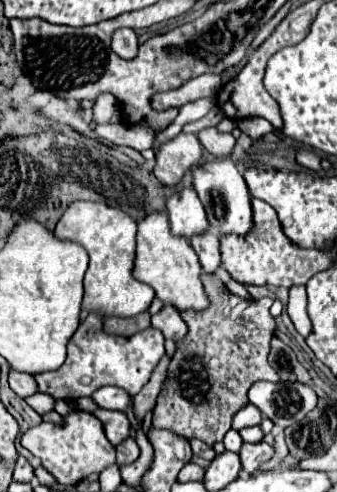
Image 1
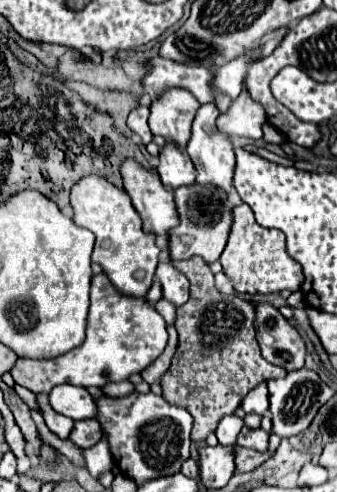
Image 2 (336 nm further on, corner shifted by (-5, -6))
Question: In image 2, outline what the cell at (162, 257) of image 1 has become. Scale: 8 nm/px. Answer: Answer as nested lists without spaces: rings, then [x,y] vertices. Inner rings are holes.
[[[127,159],[123,163],[123,169],[121,169],[121,175],[123,175],[123,185],[125,185],[125,191],[129,193],[131,201],[133,201],[133,207],[137,209],[137,213],[141,215],[143,219],[143,231],[145,233],[153,233],[157,237],[169,237],[169,231],[173,227],[179,225],[179,213],[177,213],[177,205],[175,205],[175,197],[173,197],[173,191],[163,187],[159,183],[159,177],[147,169],[143,169],[137,161],[133,159]]]

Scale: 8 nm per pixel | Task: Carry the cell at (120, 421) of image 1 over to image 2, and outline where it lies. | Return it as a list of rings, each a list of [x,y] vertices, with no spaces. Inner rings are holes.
[[[87,419],[87,421],[75,421],[73,433],[71,433],[71,441],[83,449],[93,447],[95,443],[99,443],[99,439],[103,437],[103,429],[101,423],[97,423],[97,419]]]

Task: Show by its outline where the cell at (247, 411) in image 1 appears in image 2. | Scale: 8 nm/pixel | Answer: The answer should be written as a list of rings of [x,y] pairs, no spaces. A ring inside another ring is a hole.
[[[261,383],[257,385],[251,393],[247,393],[247,397],[241,403],[241,409],[245,413],[257,413],[257,415],[265,415],[269,409],[269,399],[267,399],[267,385]]]

